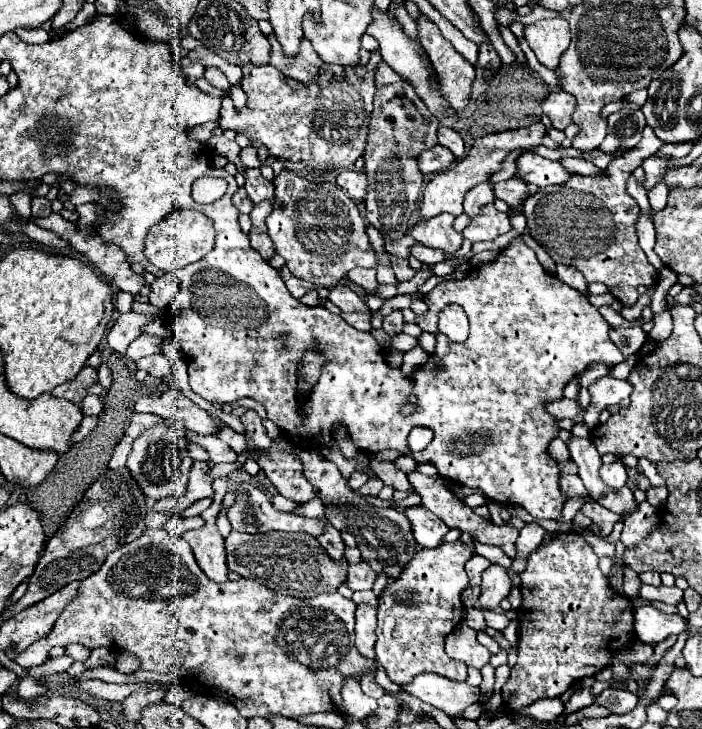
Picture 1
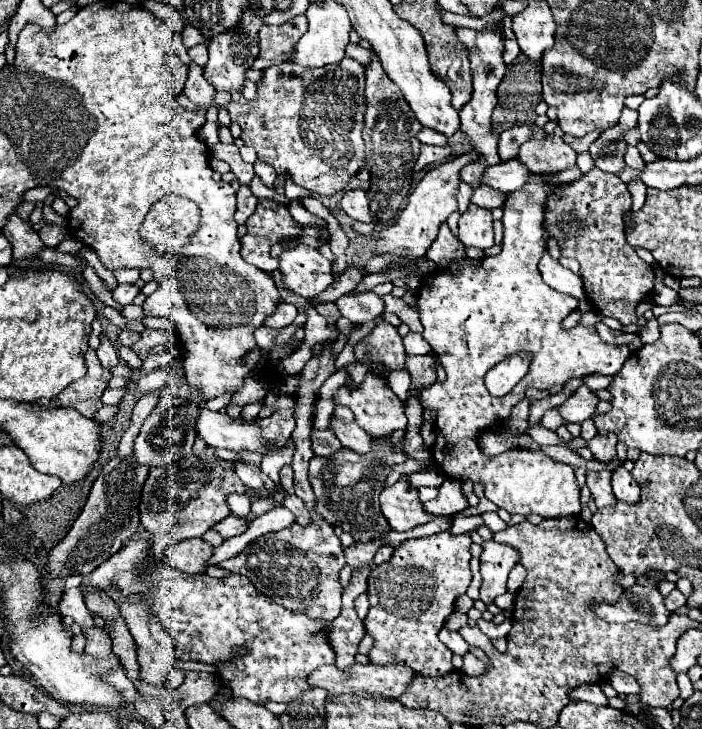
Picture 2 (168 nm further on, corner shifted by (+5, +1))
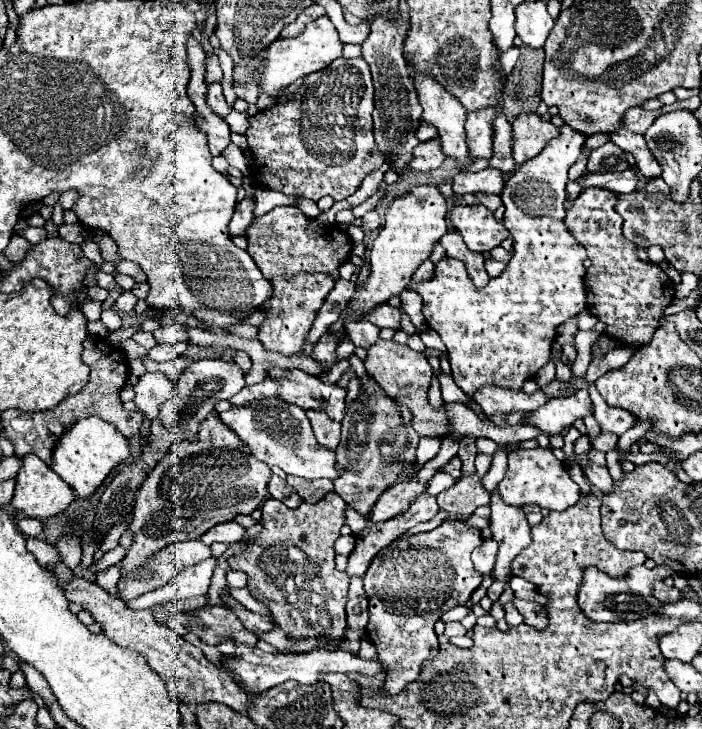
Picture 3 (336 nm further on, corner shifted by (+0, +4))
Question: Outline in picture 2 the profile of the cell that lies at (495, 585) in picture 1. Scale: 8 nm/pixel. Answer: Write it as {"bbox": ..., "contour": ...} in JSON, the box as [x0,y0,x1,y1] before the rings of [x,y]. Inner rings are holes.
{"bbox":[481,541,517,605],"contour":[[[483,541],[483,553],[481,553],[481,601],[485,605],[493,603],[495,597],[503,595],[507,591],[507,575],[517,563],[517,551],[509,545],[495,543],[495,541]]]}

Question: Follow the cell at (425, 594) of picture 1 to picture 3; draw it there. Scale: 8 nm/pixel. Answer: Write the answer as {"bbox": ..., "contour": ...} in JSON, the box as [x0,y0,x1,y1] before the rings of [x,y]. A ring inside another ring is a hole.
{"bbox":[364,520,484,694],"contour":[[[446,520],[436,530],[416,536],[400,536],[388,548],[380,550],[368,572],[364,574],[364,592],[368,596],[368,612],[370,622],[366,626],[368,638],[372,638],[378,658],[386,662],[388,674],[384,680],[384,694],[400,692],[408,682],[416,680],[420,674],[420,664],[438,654],[438,636],[434,632],[434,624],[440,616],[454,606],[468,604],[472,592],[482,584],[484,576],[474,568],[470,554],[474,548],[482,544],[482,536],[478,528],[470,528],[460,520]]]}

